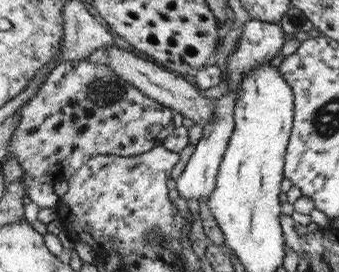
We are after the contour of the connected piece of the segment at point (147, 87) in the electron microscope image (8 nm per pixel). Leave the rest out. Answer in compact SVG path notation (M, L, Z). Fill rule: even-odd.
M106 45L99 47L108 51L107 65L120 77L123 81L133 84L141 94L153 99L153 101L165 106L169 110L179 112L182 117L193 120L194 124L203 126L212 117L214 117L213 100L203 97L201 91L186 77L179 76L173 72L169 72L159 66L131 54L129 49L121 49L115 45Z

